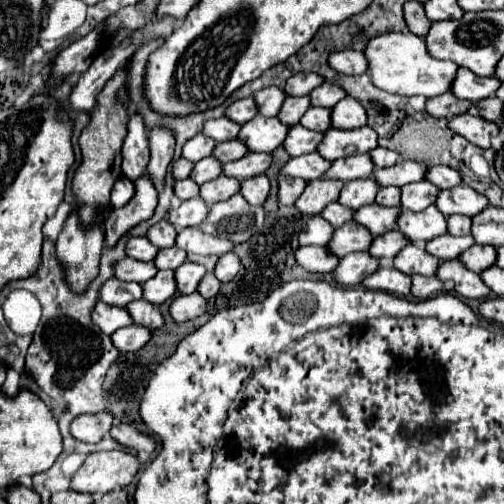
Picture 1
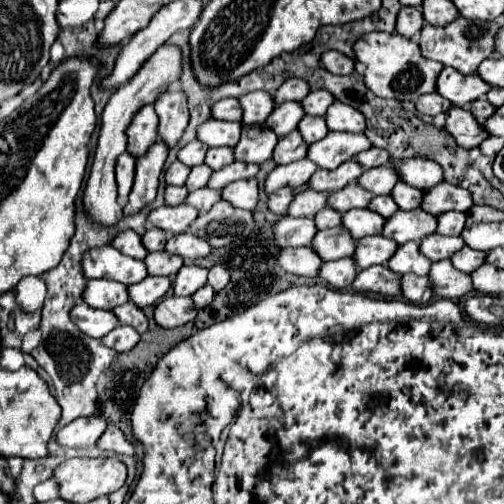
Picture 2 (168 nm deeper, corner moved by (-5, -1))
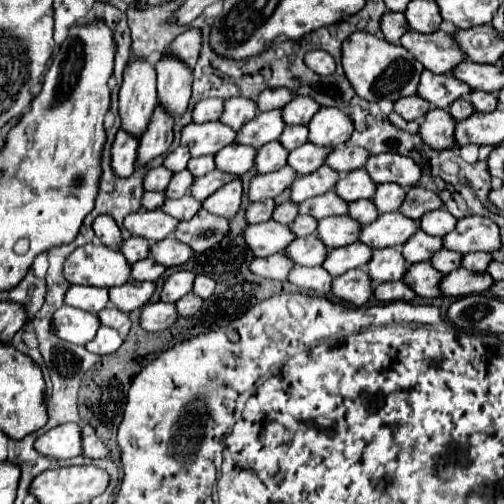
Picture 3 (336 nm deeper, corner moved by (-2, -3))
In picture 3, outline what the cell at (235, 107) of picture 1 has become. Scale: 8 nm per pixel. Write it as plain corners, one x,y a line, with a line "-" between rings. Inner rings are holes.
204,99
198,101
192,109
192,121
194,123
206,123
206,121
216,121
220,117
220,113
224,111
222,101
216,99

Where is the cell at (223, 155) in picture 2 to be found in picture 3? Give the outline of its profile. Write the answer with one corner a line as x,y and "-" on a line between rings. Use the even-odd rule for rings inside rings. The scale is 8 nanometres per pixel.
204,155
204,157
196,157
196,159
190,159
188,161
188,167
186,167
194,177
200,177
200,175
206,175
214,169
214,157
212,155

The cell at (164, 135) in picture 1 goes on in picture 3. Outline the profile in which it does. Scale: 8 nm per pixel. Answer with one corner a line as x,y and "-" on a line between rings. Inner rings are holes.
164,53
156,63
158,73
158,97
164,109
172,115
182,115
190,101
192,71
174,53

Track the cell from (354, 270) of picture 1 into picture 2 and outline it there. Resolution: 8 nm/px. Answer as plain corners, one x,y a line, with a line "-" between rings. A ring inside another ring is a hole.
337,259
337,261
327,261
323,263
319,271
319,279
329,283
335,289
349,289
351,279
359,273
359,267
355,267
355,259

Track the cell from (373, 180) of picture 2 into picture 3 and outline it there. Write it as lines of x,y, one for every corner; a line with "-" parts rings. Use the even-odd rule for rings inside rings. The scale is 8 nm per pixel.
356,169
352,173
344,173
340,177
340,181
334,185
334,191
344,201
372,199
372,195
376,191
376,183
370,181
370,177
364,169

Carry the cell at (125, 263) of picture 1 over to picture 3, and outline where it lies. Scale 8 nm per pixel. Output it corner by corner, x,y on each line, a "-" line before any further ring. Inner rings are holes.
100,243
74,249
66,257
62,271
70,285
114,287
130,279
130,265
122,253

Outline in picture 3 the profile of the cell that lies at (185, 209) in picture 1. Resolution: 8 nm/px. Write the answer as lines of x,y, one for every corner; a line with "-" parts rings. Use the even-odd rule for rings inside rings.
160,209
156,211
136,211
124,217
124,227
136,235
136,237
144,237
148,241
160,241
164,237
168,237
174,229
176,229
178,221
174,217
168,217
166,213
162,213

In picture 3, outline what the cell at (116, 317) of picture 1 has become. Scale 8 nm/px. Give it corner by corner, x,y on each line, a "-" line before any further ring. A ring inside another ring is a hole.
62,305
54,315
52,315
52,331
56,337
76,343
76,345
86,345
88,341
94,339
96,331
100,327
100,321
92,313
84,313
80,309

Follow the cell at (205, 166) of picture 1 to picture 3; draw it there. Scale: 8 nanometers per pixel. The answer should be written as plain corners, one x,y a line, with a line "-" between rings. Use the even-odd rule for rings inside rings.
186,169
180,171
180,173
174,173
172,181
168,183
168,189
164,191
166,199
178,199
178,197
186,195
188,189
190,189
190,185
192,185
192,181
194,181
194,177

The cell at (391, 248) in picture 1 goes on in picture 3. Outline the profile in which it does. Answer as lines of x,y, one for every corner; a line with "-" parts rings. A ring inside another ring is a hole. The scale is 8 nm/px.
356,241
356,243
346,245
346,247
330,249
328,251
328,257
324,259
324,269
332,277
344,275
350,269
364,269
368,273
366,263
370,261
370,257
372,257
372,249
368,245

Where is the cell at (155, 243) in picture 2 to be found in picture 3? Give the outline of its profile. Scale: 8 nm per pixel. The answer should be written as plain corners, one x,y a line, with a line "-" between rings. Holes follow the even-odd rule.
130,237
120,245
120,251
126,257
126,261
132,265
132,263
148,257
148,241
142,237

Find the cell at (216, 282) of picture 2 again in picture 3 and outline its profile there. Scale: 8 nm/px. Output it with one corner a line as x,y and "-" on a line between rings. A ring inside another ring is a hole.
196,275
196,281
194,281
194,287
192,287
192,293
196,293
200,299
208,299
214,291
214,281
206,275

